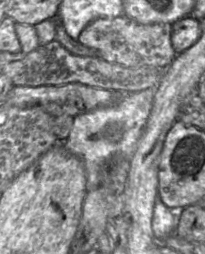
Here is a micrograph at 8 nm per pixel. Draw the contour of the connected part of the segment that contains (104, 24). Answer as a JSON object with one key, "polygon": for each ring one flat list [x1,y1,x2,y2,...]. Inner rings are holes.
{"polygon":[[125,16,94,20,82,30,78,42,94,49,101,59,129,68,151,66,166,69,177,56,171,44,170,24,140,24]]}

